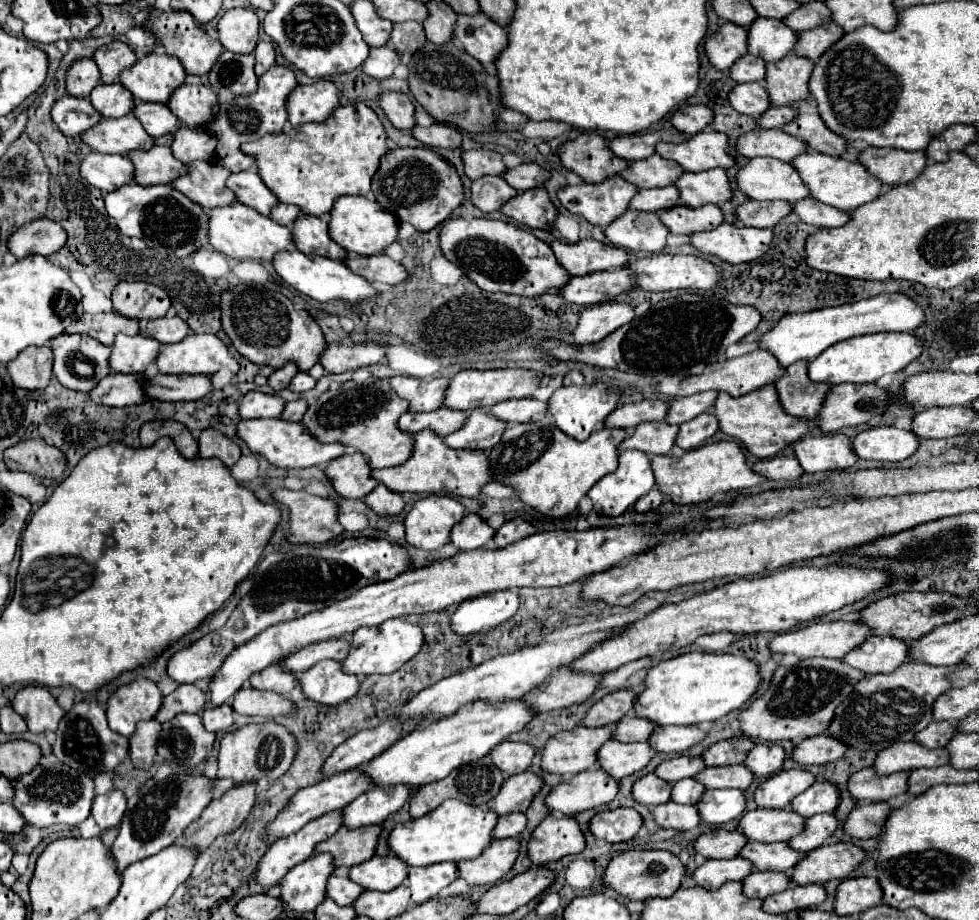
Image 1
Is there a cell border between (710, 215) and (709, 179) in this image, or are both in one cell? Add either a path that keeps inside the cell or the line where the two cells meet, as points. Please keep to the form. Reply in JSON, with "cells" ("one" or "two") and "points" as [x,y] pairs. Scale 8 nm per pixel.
{"cells":"two","points":[[680,204],[684,206],[689,206],[690,208],[699,208],[700,206],[705,206],[711,203],[719,205]]}

